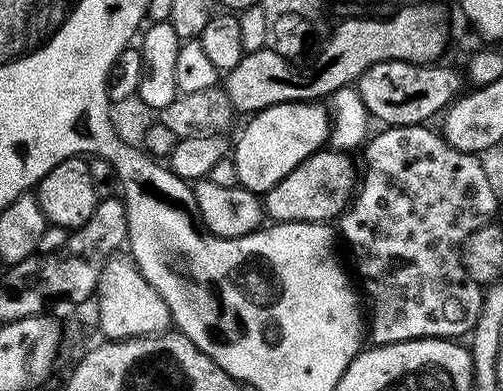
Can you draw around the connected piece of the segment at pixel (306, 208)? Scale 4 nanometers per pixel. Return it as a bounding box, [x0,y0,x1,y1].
[262,149,357,223]

